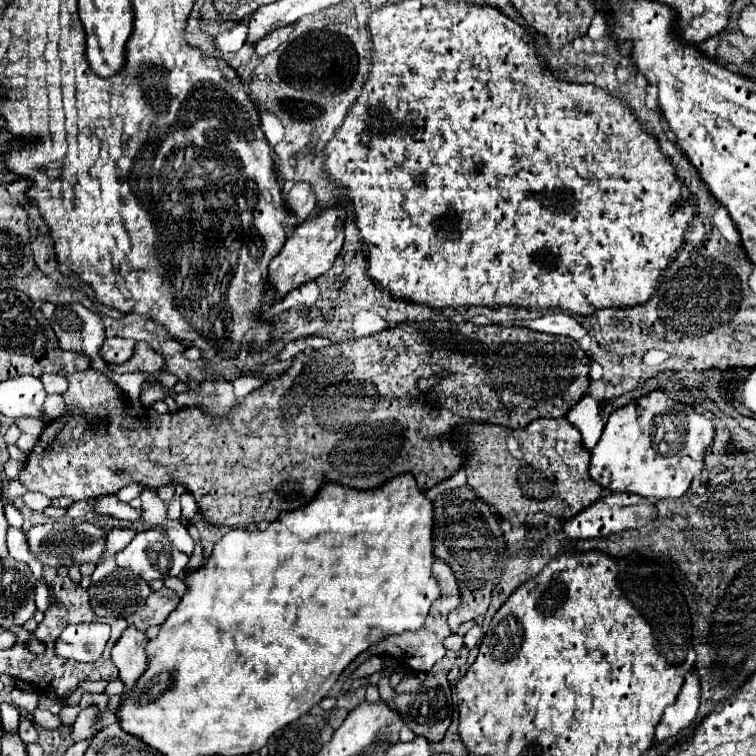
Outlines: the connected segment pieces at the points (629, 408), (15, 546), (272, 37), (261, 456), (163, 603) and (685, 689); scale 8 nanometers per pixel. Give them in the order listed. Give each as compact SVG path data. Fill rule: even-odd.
M659 387L635 403L615 409L591 451L589 477L617 493L635 493L645 499L681 497L705 467L707 451L715 439L715 425L695 409L681 415L675 405L689 403L677 401L667 387ZM663 441L667 449L661 451Z
M9 527L9 531L7 531L7 547L9 547L9 557L13 557L15 561L27 563L37 577L43 575L43 571L41 571L43 565L41 565L39 557L29 549L27 537L25 537L25 533L21 529Z
M287 25L287 27L275 29L275 31L271 31L269 35L265 35L263 39L259 39L259 41L257 41L257 53L259 53L259 55L267 55L267 53L275 51L283 41L287 41L287 37L291 35L293 27L295 27L295 25Z
M417 321L417 323L401 323L389 331L381 331L377 335L369 335L369 337L359 337L359 339L351 339L351 341L343 341L343 343L333 343L325 349L315 349L315 351L303 351L295 357L293 365L285 371L283 377L275 379L275 381L265 381L263 387L251 391L247 397L243 397L237 407L233 407L225 417L221 419L211 419L211 415L201 413L197 407L193 409L179 409L175 413L165 413L159 415L153 409L147 407L135 407L133 403L129 403L129 397L119 389L119 385L107 377L101 371L95 369L87 369L81 373L73 373L67 375L69 381L69 389L63 393L63 401L65 401L65 409L67 413L59 415L57 419L53 419L41 433L37 445L33 447L33 451L29 453L29 459L25 461L25 467L19 473L19 481L21 485L25 485L29 491L39 491L43 495L47 495L49 499L55 497L71 497L73 501L81 501L81 499L97 499L103 495L113 495L117 493L121 487L129 485L129 483L139 483L143 487L149 489L159 489L163 485L183 485L187 487L187 491L195 497L197 505L199 505L199 513L205 517L207 523L211 525L219 525L219 527L241 527L247 529L249 525L255 527L265 527L269 523L273 523L279 513L283 511L293 511L303 507L305 503L311 501L311 497L319 491L323 475L327 475L329 479L343 483L347 487L355 487L355 489L373 489L379 487L383 481L399 475L399 473L407 473L411 471L417 479L417 485L421 491L431 489L437 481L451 477L459 465L461 465L461 453L455 451L455 447L451 445L451 441L447 437L443 437L447 433L447 429L455 427L457 423L461 423L463 419L475 419L475 421L489 421L489 423L499 423L499 425L507 425L507 427L525 427L531 419L537 417L565 417L569 413L569 409L589 391L591 379L589 379L589 365L591 365L591 357L579 347L579 343L571 337L559 337L559 335L549 335L549 333L539 333L527 327L505 327L505 325L475 325L471 321ZM431 375L441 375L443 381L435 387L431 387L427 393L421 393L417 389L417 381L431 377ZM411 397L417 397L419 403L411 403ZM427 399L435 399L443 405L441 411L437 413L427 413L427 409L423 409L423 403ZM101 423L105 425L103 431L99 431Z
M163 587L161 591L151 593L147 603L131 615L131 623L135 625L137 631L145 633L151 625L161 625L169 617L169 613L177 607L177 603L179 603L179 595Z
M689 671L677 701L671 707L667 707L661 723L655 729L657 743L665 743L667 739L679 735L685 727L689 727L697 715L697 707L699 707L699 677L693 671Z

